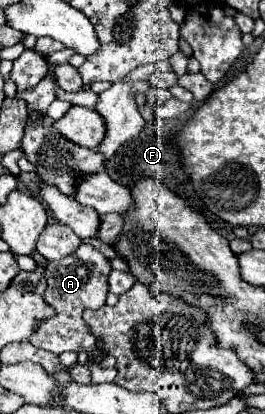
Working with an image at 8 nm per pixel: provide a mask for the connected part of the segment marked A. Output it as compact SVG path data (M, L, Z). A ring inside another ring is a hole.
M80 244L74 254L62 260L52 260L44 270L48 280L44 300L50 306L54 306L56 316L42 322L38 330L30 336L30 342L54 354L62 354L66 350L72 352L86 350L86 354L92 354L96 348L96 338L90 334L90 328L82 322L82 312L86 308L100 308L106 302L110 270L112 270L110 260L104 254L100 254L92 244Z

